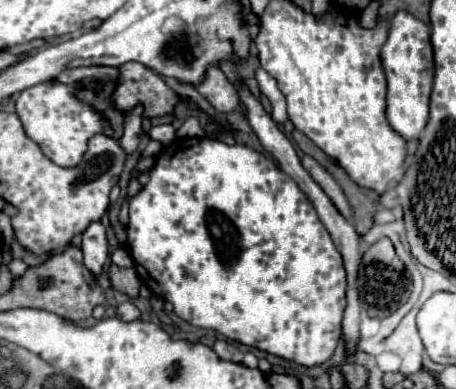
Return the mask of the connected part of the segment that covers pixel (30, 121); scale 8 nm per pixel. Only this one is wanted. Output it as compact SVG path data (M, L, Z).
M44 81L34 87L24 89L16 99L16 115L22 121L24 133L38 143L42 153L60 167L74 167L80 163L82 155L86 153L86 143L94 135L110 135L112 127L102 113L98 113L88 103L82 103L76 97L76 91L82 87L82 83L60 83L60 81Z

